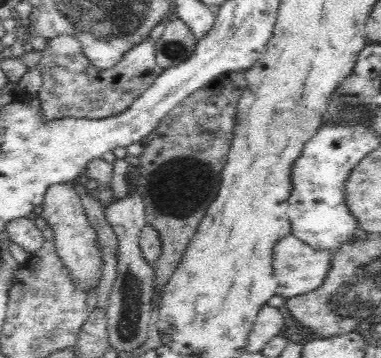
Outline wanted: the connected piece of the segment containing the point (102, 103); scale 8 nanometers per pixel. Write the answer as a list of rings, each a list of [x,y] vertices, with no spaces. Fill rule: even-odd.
[[[69,35],[48,39],[37,65],[42,74],[42,85],[37,94],[40,114],[44,120],[57,118],[109,118],[129,108],[164,71],[156,63],[156,50],[150,38],[131,47],[110,69],[97,68],[82,51],[80,42]]]

